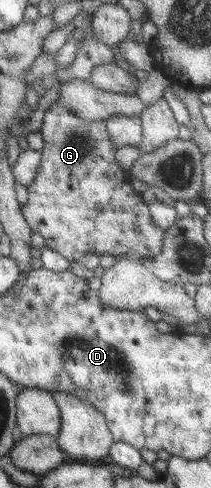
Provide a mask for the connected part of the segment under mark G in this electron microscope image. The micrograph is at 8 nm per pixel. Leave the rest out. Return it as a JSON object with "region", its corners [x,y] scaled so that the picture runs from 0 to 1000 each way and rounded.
{"region":[[[256,207],[209,234],[185,273],[209,285],[199,334],[185,338],[171,365],[128,381],[137,406],[100,422],[100,434],[142,467],[194,480],[218,506],[294,520],[327,535],[374,537],[408,520],[531,523],[588,529],[607,516],[664,520],[706,537],[720,527],[773,516],[773,492],[787,473],[711,443],[711,420],[682,412],[682,398],[616,377],[611,352],[555,336],[540,316],[559,303],[531,291],[507,266],[502,246],[412,246],[341,234],[294,209]]]}

